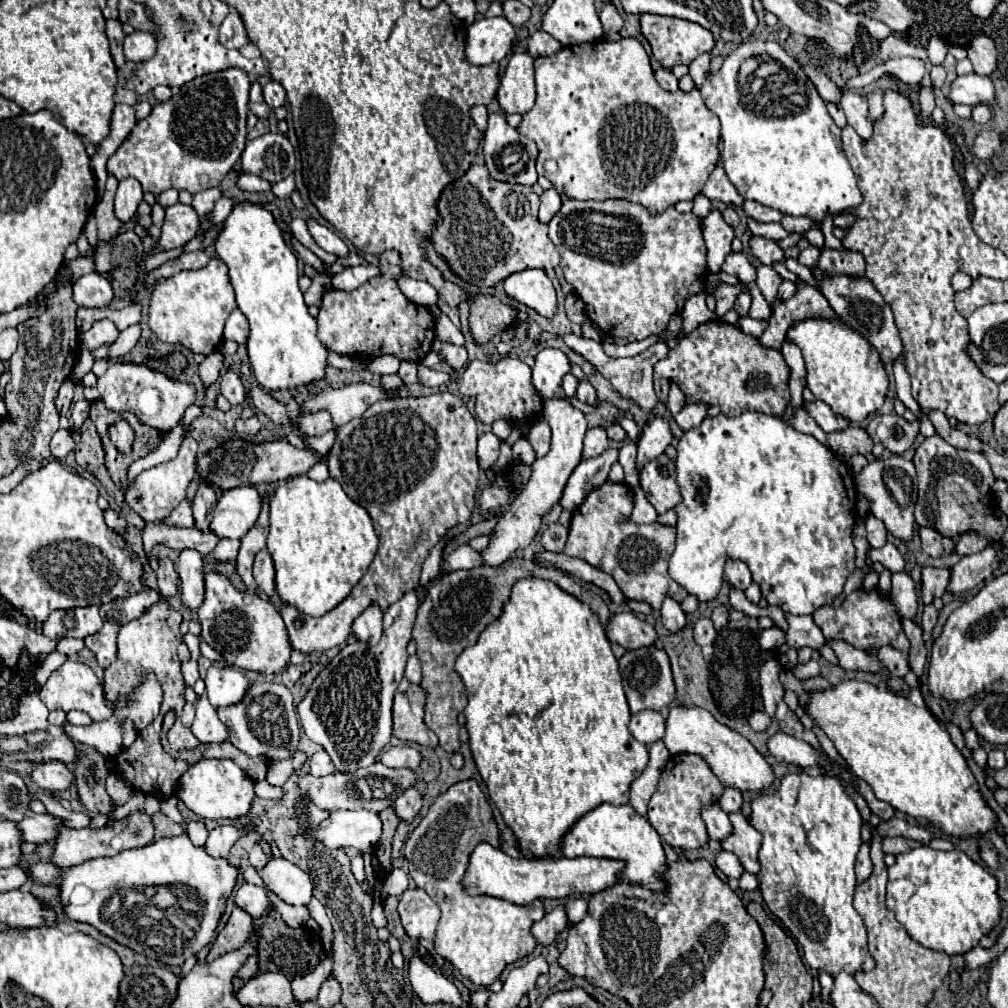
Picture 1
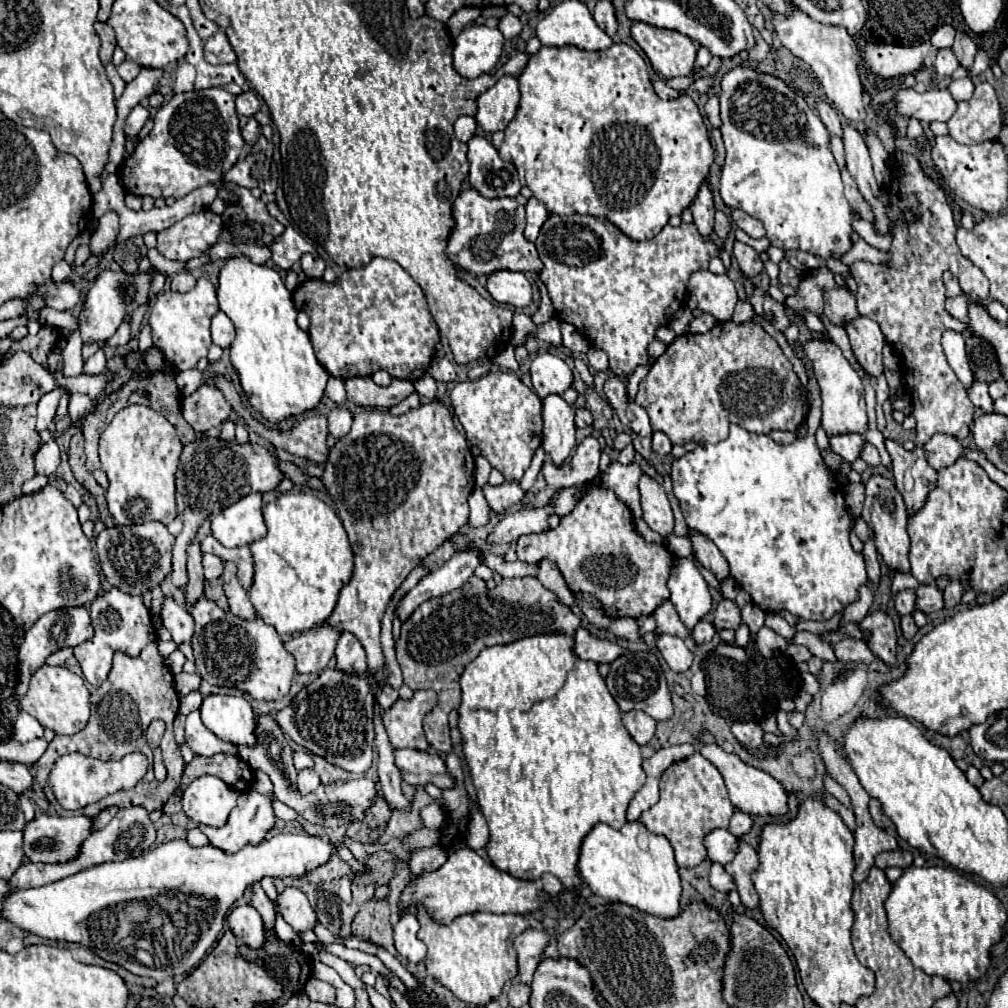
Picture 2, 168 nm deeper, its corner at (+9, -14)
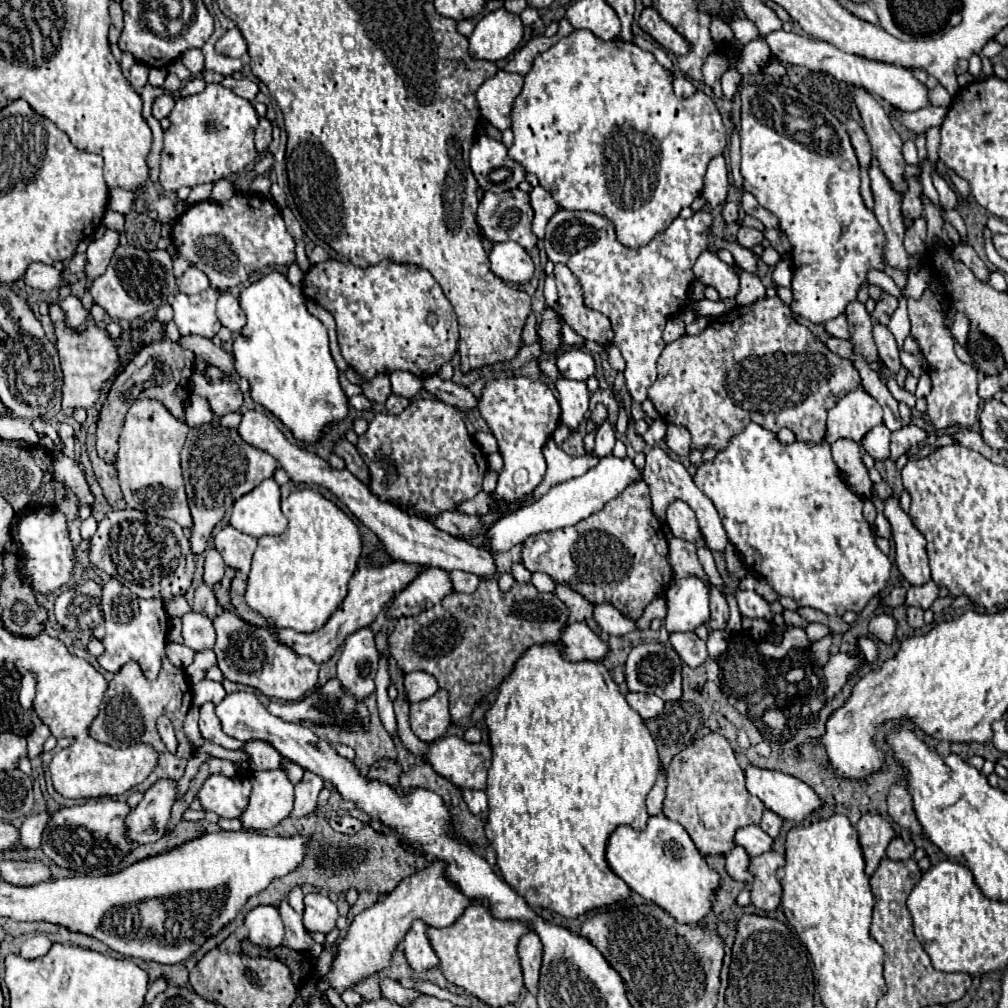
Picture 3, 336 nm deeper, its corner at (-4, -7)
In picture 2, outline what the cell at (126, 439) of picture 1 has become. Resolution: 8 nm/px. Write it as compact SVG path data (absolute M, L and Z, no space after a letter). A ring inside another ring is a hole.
M129 405L113 417L99 439L99 457L109 479L105 493L107 505L117 525L145 521L161 521L167 525L177 517L175 471L181 449L183 445L175 435L175 427L147 405Z

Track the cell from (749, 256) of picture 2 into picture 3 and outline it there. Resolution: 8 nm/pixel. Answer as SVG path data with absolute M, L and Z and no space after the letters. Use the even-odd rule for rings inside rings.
M740 226L740 232L738 232L738 242L740 242L740 246L744 246L744 248L750 250L752 246L762 244L762 240L764 240L764 234L762 234L760 230L748 228L748 226Z

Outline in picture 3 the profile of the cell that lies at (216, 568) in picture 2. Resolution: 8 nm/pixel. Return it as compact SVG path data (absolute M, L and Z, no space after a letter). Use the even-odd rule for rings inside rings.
M210 550L206 554L206 562L204 562L204 582L210 586L220 582L224 576L224 568L226 568L226 564L224 564L222 554L218 550Z

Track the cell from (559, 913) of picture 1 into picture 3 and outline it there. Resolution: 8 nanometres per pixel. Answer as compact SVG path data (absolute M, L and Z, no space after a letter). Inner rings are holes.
M534 930L524 934L518 944L518 954L522 960L522 972L524 972L524 986L528 992L538 990L538 976L542 966L542 942Z

